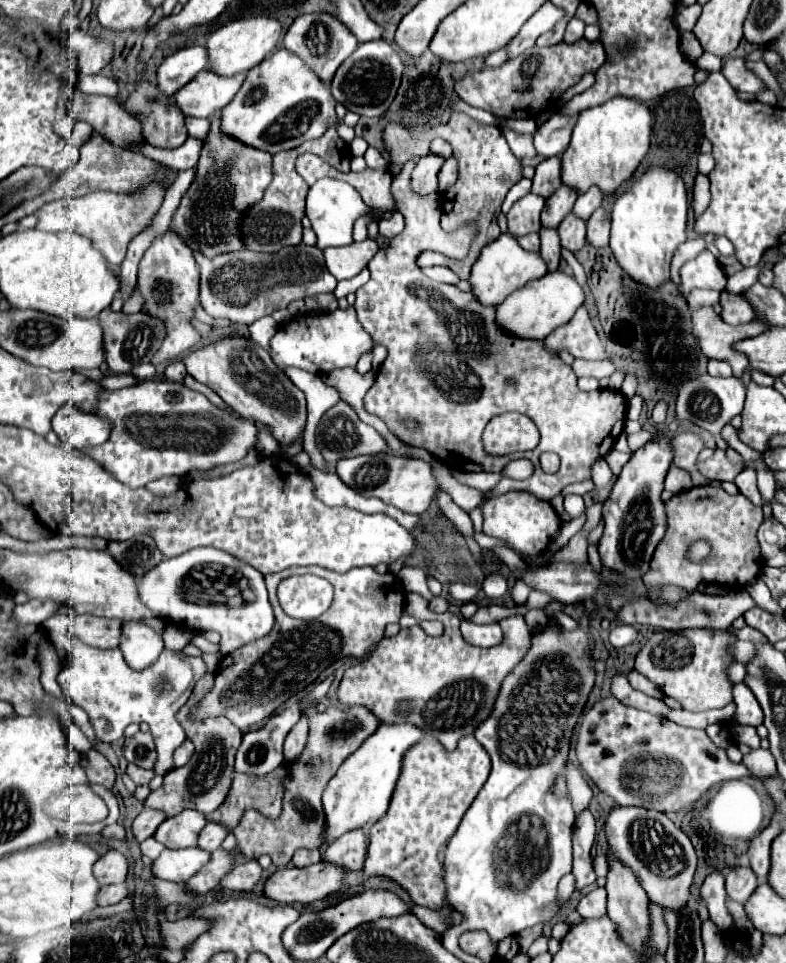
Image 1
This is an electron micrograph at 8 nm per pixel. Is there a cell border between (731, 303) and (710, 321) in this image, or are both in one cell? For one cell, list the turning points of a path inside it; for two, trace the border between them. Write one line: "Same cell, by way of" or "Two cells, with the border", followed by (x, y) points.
Two cells, with the border (721, 315), (721, 317), (728, 324), (734, 326), (751, 323), (751, 321), (754, 320)

